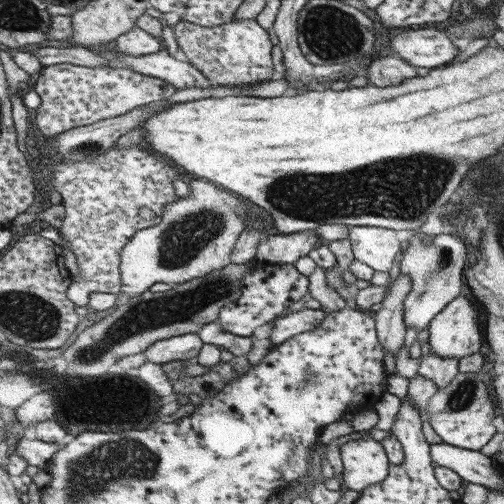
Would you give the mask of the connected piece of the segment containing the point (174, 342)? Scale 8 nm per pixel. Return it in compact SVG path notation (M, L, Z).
M187 333L153 342L142 353L145 361L162 365L173 360L193 358L199 353L201 345L203 343L196 333Z

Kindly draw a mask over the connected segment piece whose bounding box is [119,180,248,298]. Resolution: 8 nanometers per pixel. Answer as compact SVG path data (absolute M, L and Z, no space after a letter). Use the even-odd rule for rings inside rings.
M193 180L188 186L189 195L165 207L159 224L139 230L121 249L119 294L137 296L157 282L183 284L231 262L233 243L244 229L241 216L248 215L245 202L210 182Z

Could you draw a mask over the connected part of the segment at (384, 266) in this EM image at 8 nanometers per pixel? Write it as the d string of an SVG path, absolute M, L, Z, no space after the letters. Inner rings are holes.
M350 226L348 228L352 254L373 270L388 272L399 251L399 241L393 230L370 226Z

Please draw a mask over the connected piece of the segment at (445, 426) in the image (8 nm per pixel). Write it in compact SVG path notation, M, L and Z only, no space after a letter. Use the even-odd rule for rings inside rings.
M461 373L451 379L451 383L443 387L437 387L433 396L429 397L429 405L427 405L427 420L433 432L441 438L444 444L461 448L464 450L479 451L483 444L487 444L487 440L495 434L495 428L491 424L493 418L493 406L489 400L489 394L483 386L483 382L477 380L475 373ZM455 394L465 394L467 396L467 404L461 408L453 408L451 400L455 400Z

